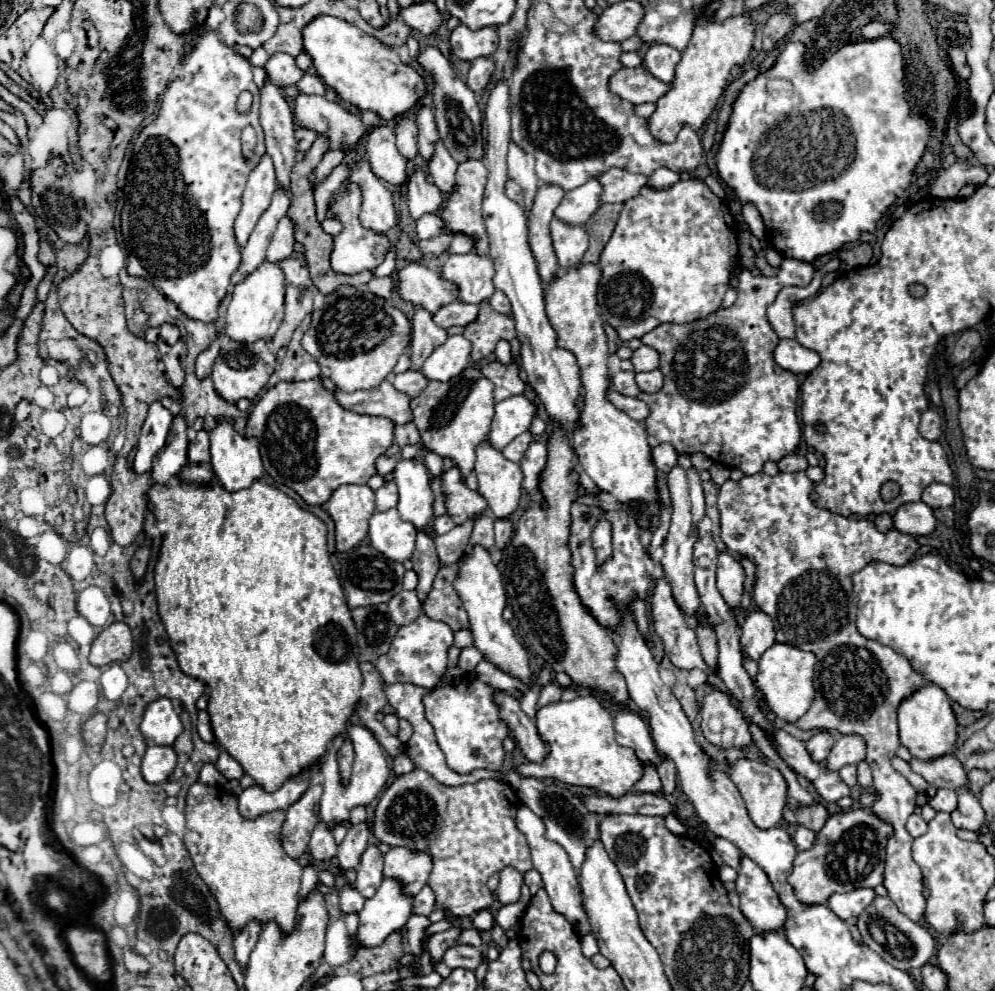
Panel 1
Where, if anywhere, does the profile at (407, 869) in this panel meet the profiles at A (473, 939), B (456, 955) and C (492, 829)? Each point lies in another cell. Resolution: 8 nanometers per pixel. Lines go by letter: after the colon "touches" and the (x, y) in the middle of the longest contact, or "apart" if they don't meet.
A: apart
B: apart
C: touches (419, 849)

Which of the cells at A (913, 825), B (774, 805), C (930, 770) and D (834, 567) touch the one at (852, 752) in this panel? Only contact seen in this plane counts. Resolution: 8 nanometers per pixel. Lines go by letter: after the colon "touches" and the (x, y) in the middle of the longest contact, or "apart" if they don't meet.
A: apart
B: apart
C: apart
D: touches (858, 735)

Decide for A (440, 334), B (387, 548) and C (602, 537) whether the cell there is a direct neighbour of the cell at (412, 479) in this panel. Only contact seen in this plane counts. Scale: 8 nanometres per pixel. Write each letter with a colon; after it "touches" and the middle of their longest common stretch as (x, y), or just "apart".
A: apart
B: touches (405, 519)
C: apart

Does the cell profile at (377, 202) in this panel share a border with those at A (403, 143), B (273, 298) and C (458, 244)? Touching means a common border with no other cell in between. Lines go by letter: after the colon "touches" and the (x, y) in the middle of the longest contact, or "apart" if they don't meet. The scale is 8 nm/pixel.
A: apart
B: apart
C: apart

